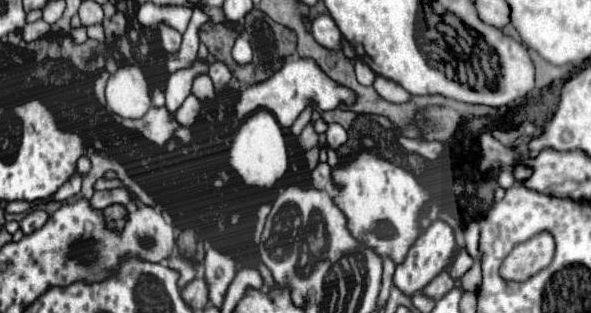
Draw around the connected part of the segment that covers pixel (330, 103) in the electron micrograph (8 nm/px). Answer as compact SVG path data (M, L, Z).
M299 57L291 63L285 63L279 69L279 73L271 75L271 79L265 79L263 83L255 83L255 87L245 87L241 91L241 97L235 101L235 117L243 121L247 115L265 109L275 115L279 125L291 125L309 103L317 103L319 109L329 111L335 109L339 101L351 105L355 101L353 91L347 87L339 87L335 81L331 81L311 59Z

